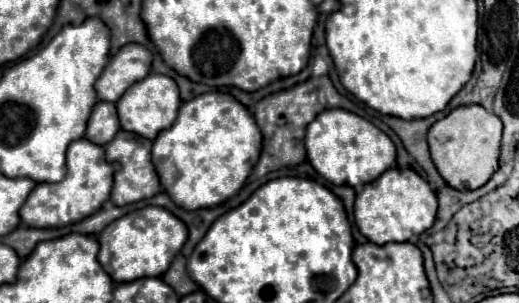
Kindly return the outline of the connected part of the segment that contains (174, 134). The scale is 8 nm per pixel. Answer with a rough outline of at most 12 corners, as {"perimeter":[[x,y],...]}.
{"perimeter":[[226,93],[180,105],[152,143],[170,199],[208,209],[258,163],[262,135]]}

